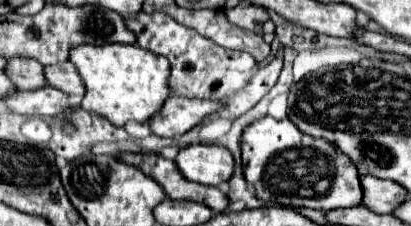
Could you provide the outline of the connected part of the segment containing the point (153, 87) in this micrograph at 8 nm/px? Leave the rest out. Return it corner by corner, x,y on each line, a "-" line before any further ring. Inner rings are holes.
81,44
81,48
73,48
73,52
69,52
69,62
73,62
85,84
81,108
109,118
115,126
123,126
129,120
147,122
169,96
167,58
151,50
143,50
137,44

